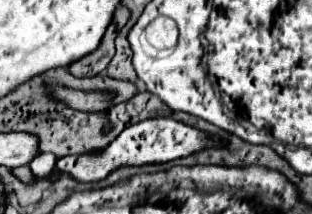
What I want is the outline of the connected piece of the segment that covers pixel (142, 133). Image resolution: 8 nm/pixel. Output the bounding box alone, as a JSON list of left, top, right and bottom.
[56,119,218,183]

